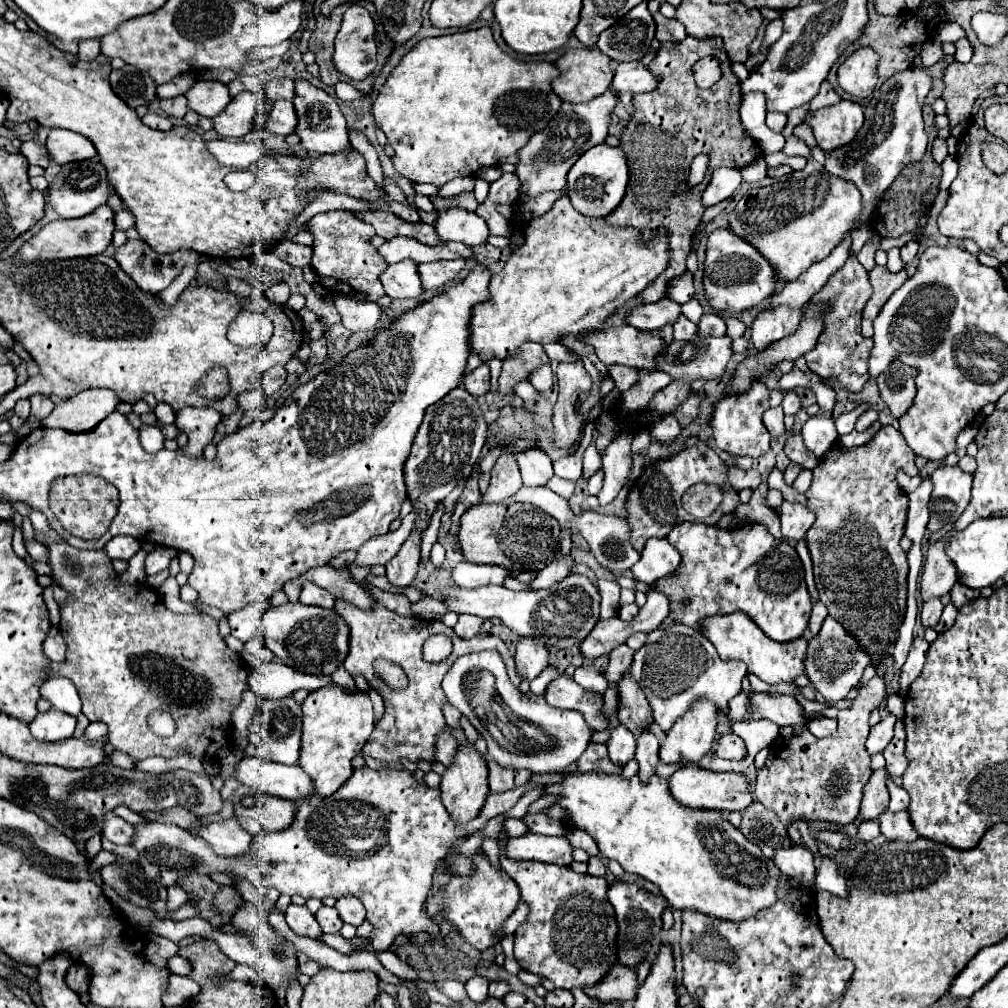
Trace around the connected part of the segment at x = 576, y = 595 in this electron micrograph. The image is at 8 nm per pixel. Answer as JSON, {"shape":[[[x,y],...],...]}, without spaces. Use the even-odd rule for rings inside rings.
{"shape":[[[570,574],[552,588],[546,590],[522,590],[514,592],[504,586],[484,586],[476,590],[446,588],[442,598],[450,610],[458,614],[476,614],[482,618],[498,616],[512,632],[526,638],[538,638],[548,648],[572,648],[580,646],[582,640],[592,632],[600,620],[600,592],[594,582],[582,574]]]}

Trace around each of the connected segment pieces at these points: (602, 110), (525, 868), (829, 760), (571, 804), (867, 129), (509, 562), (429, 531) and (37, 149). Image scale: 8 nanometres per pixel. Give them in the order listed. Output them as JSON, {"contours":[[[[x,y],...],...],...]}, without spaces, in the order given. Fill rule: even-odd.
{"contours":[[[[612,90],[596,96],[584,104],[568,104],[564,102],[558,114],[550,120],[550,124],[536,132],[530,142],[518,152],[516,174],[522,182],[520,192],[526,196],[540,196],[542,192],[558,192],[566,188],[566,174],[574,166],[574,162],[592,146],[602,144],[608,134],[610,124],[610,110],[616,104],[616,94]]],[[[500,852],[500,862],[502,870],[518,884],[522,900],[530,904],[526,922],[514,934],[514,956],[518,964],[532,974],[548,978],[556,988],[572,990],[600,982],[600,978],[604,978],[604,972],[608,972],[608,968],[612,968],[616,962],[616,920],[614,908],[606,900],[608,880],[590,874],[578,874],[570,866],[556,866],[534,860],[514,862],[508,860],[504,852]]],[[[872,678],[860,688],[852,708],[840,710],[838,730],[828,738],[816,738],[806,728],[782,728],[780,736],[770,746],[770,756],[758,772],[756,796],[772,812],[778,814],[784,826],[796,820],[806,822],[840,822],[850,824],[860,810],[862,788],[868,782],[872,768],[864,748],[868,738],[868,714],[878,708],[886,694],[884,678]]],[[[572,772],[566,780],[546,786],[546,792],[564,796],[558,804],[568,810],[566,822],[580,830],[586,830],[596,840],[602,856],[614,858],[626,872],[654,882],[662,890],[668,904],[680,912],[692,908],[718,920],[744,922],[748,918],[754,918],[760,910],[778,902],[778,886],[782,874],[776,864],[766,858],[756,844],[748,842],[738,828],[722,820],[720,812],[692,810],[676,804],[676,800],[672,800],[668,792],[664,778],[652,776],[652,780],[644,784],[638,776],[626,780],[620,774]],[[724,906],[730,906],[730,912],[724,912]]],[[[910,66],[902,72],[898,72],[896,76],[892,76],[888,82],[884,82],[882,86],[878,86],[872,94],[872,100],[870,104],[866,106],[866,122],[864,122],[864,128],[858,132],[856,140],[852,144],[846,144],[844,148],[840,150],[832,150],[830,152],[830,158],[826,160],[824,168],[838,176],[838,178],[844,178],[848,182],[854,182],[856,188],[860,190],[862,194],[862,204],[864,204],[864,216],[860,216],[860,224],[856,226],[862,226],[866,224],[870,218],[872,218],[872,212],[876,210],[876,204],[880,202],[880,196],[886,192],[886,188],[892,184],[892,180],[902,172],[902,168],[906,164],[912,164],[916,160],[922,160],[922,156],[926,154],[926,146],[928,146],[928,136],[924,132],[924,124],[922,124],[922,106],[926,104],[926,98],[928,98],[928,92],[932,90],[932,84],[934,84],[934,78],[930,72],[926,72],[924,68],[920,66]]],[[[480,502],[462,514],[458,532],[462,554],[474,564],[498,564],[510,572],[540,570],[548,566],[558,552],[560,524],[544,510],[530,504],[486,504]]],[[[439,503],[433,514],[428,528],[422,534],[421,541],[421,559],[428,560],[433,544],[437,542],[438,532],[441,526],[441,518],[445,509],[442,503]]],[[[38,140],[22,142],[20,152],[28,158],[28,162],[30,162],[30,164],[40,164],[42,168],[48,168],[48,164],[50,164],[50,158],[42,152],[42,146],[40,146],[40,142],[38,142]]]]}

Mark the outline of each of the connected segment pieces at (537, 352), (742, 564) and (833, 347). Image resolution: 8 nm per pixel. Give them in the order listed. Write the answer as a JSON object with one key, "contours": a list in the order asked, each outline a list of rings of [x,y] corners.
{"contours":[[[[528,342],[520,346],[518,356],[512,356],[502,362],[502,374],[500,374],[500,394],[514,394],[514,388],[522,380],[530,380],[530,374],[540,368],[542,364],[550,362],[548,354],[544,352],[542,344]]],[[[682,522],[670,530],[666,540],[682,554],[682,562],[676,572],[656,580],[654,588],[664,592],[670,600],[670,616],[676,622],[684,622],[696,630],[702,628],[702,620],[708,616],[724,616],[732,612],[748,614],[762,632],[778,642],[796,640],[808,626],[812,602],[804,582],[804,568],[796,550],[788,542],[776,540],[762,524],[746,524],[738,530],[722,530],[718,526],[702,526],[700,522]]],[[[850,254],[846,264],[840,270],[836,270],[828,278],[826,286],[818,294],[814,294],[808,302],[808,304],[824,304],[824,306],[828,304],[828,308],[824,308],[822,312],[824,330],[818,336],[816,346],[804,354],[808,368],[824,380],[840,382],[848,392],[860,392],[868,380],[868,358],[874,342],[860,334],[860,318],[870,296],[872,296],[872,284],[868,280],[868,272],[856,260],[856,256]]]]}

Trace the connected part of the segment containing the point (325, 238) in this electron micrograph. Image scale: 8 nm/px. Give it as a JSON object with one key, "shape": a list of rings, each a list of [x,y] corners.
{"shape":[[[344,210],[316,214],[310,222],[312,228],[308,228],[308,232],[314,234],[312,268],[316,272],[318,284],[326,288],[328,294],[342,294],[372,302],[384,298],[386,292],[380,284],[380,274],[386,270],[388,262],[382,258],[378,248],[370,244],[372,236],[376,234],[374,228]]]}

